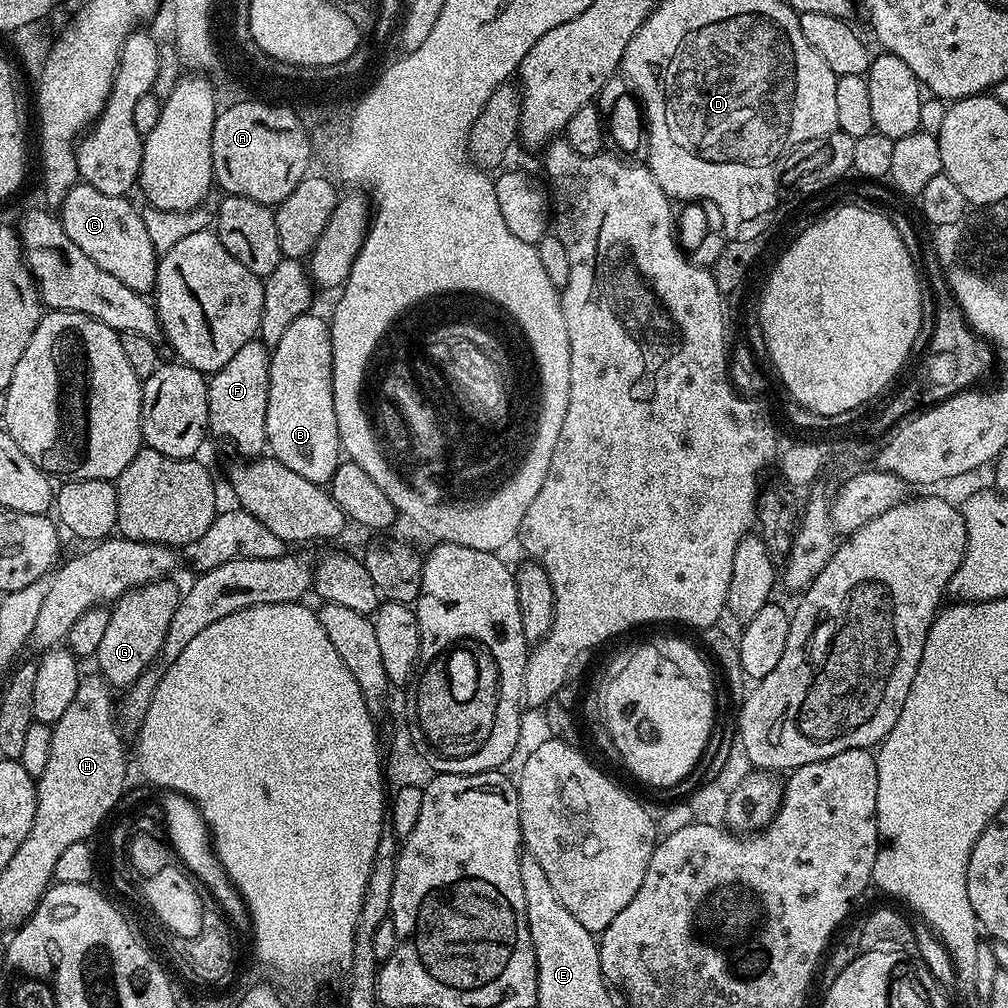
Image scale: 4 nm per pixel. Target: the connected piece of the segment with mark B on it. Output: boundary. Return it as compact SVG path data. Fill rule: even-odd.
M312 315L294 318L286 334L271 345L266 448L278 462L282 462L282 466L290 466L294 474L302 474L306 482L328 486L334 478L334 470L338 470L342 462L342 449L338 438L338 418L334 414L329 321Z

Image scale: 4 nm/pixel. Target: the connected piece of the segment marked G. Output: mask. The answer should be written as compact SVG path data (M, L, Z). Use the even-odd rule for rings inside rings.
M165 578L131 588L111 605L106 634L98 646L94 663L100 667L97 668L99 675L113 689L127 689L145 670L157 663L160 647L164 645L168 633L170 618L174 618L174 610L182 595L181 589L176 589L174 581L175 579Z

